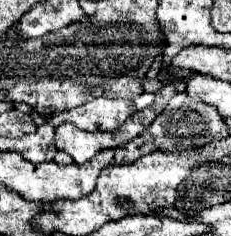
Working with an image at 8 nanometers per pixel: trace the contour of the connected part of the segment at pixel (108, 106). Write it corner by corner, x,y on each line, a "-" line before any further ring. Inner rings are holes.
95,98
83,106
65,110
63,114
47,116
51,126
59,126
65,122
75,124
81,130
95,132
95,130
115,130
123,120
135,114
135,106
129,100
111,100
111,98

